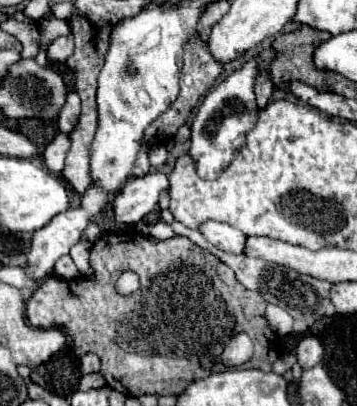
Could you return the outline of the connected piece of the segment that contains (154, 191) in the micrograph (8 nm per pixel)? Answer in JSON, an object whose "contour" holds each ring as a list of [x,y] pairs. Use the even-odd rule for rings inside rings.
{"contour":[[[149,172],[139,178],[127,180],[123,192],[115,198],[115,220],[121,224],[137,224],[159,204],[161,192],[169,188],[163,172]]]}

